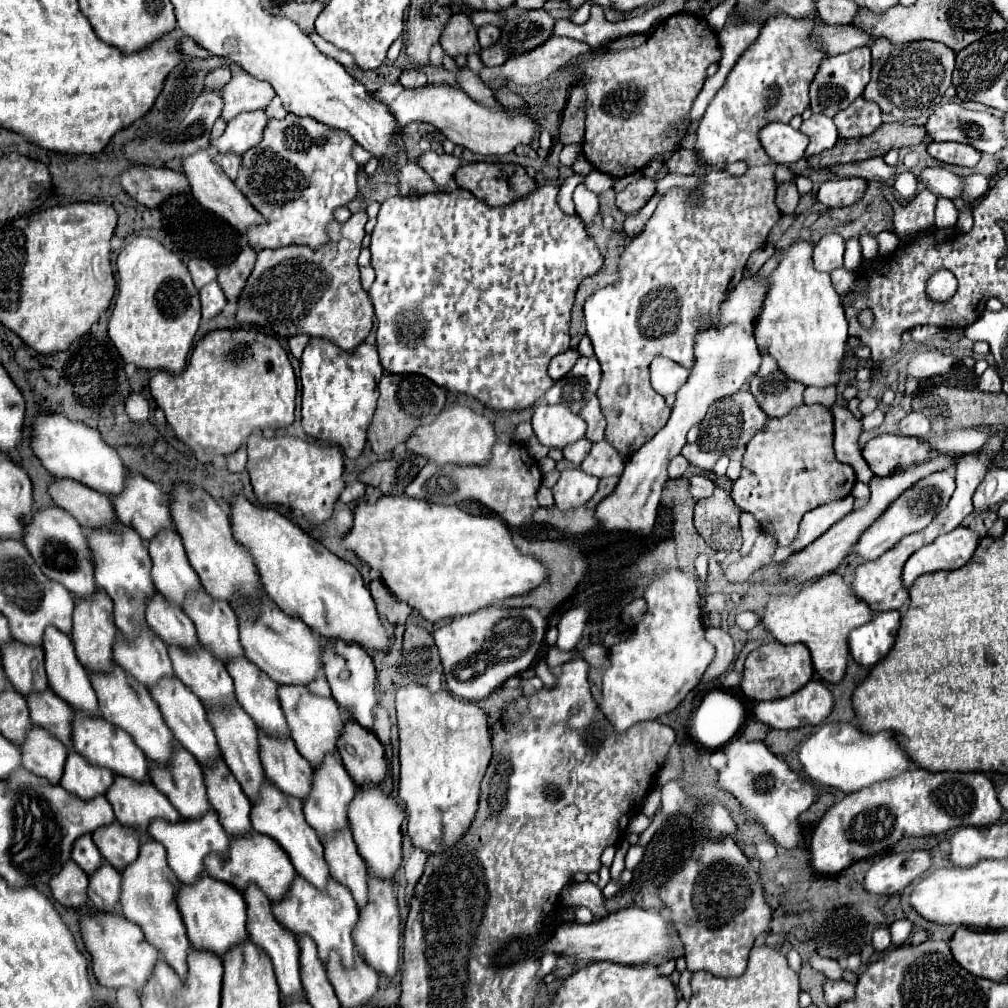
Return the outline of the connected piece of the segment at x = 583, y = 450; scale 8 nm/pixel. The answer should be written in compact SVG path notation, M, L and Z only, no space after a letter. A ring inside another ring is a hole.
M582 438L582 440L574 442L574 444L568 444L562 452L564 452L564 458L566 458L568 462L572 462L574 466L580 466L582 460L588 456L590 448L592 448L592 442L586 440L586 438Z

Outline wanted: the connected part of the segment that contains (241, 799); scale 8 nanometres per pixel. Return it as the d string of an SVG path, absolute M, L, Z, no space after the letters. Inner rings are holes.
M226 764L218 768L202 768L206 776L206 790L210 806L218 812L222 828L230 836L246 834L252 830L250 824L250 800L242 792L236 778L230 774Z

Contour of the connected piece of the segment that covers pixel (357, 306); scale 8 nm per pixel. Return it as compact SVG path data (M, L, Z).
M362 210L352 214L344 224L336 220L330 222L328 242L318 250L306 244L260 250L256 266L238 300L238 324L268 328L268 332L272 328L272 334L284 338L294 334L326 338L346 352L362 344L374 324L374 306L360 284L356 264L362 250L366 220L368 214Z

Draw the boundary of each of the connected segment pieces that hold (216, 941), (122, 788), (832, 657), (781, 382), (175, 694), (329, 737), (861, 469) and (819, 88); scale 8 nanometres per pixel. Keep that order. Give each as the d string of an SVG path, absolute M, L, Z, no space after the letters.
M202 872L202 880L198 880L198 884L190 884L190 888L186 888L186 884L180 884L178 908L188 930L188 938L198 950L210 950L222 956L228 948L240 944L248 936L246 902L242 898L242 892L234 892L234 888L222 884L220 880L210 880L206 872Z
M114 776L114 784L110 786L110 792L106 792L106 798L114 808L116 820L120 824L134 826L144 838L148 824L154 818L162 818L166 822L180 820L178 810L154 788L150 780L146 780L146 784L134 784L134 780L126 780L126 776Z
M830 572L820 576L816 582L802 588L794 596L784 594L770 598L762 622L778 642L806 644L812 654L814 670L820 674L820 678L826 682L840 682L846 674L846 666L850 658L848 636L854 628L870 622L874 614L876 612L872 608L866 608L866 604L862 604L858 596L850 592L850 584L846 584L840 574Z
M776 370L766 378L754 376L754 380L750 380L748 390L754 394L758 406L762 406L768 418L780 418L786 416L792 408L804 404L802 400L804 388L806 386L802 382L788 380L784 372Z
M176 676L174 680L166 680L166 684L158 684L158 688L154 688L152 692L154 702L158 704L162 718L166 720L166 726L172 730L174 738L202 764L202 766L210 766L220 758L220 750L216 744L216 736L212 726L206 720L206 710L202 708L202 702L198 700L198 696L194 696L194 692L190 692L190 688L186 688Z
M278 684L278 700L282 700L282 712L286 712L290 736L298 752L312 766L318 766L328 752L336 754L336 740L342 734L344 718L338 704L334 704L334 698L322 698L318 694L312 694L306 686L300 684Z
M838 404L832 406L832 414L834 414L834 448L836 448L838 460L844 464L850 464L856 472L856 478L868 484L872 478L872 470L862 458L862 450L858 446L862 422L854 418L848 408L842 408Z
M854 48L850 52L828 56L820 64L820 72L814 76L810 84L810 110L814 114L826 114L834 118L840 110L844 110L848 104L852 104L858 96L862 96L866 84L870 82L870 48Z

